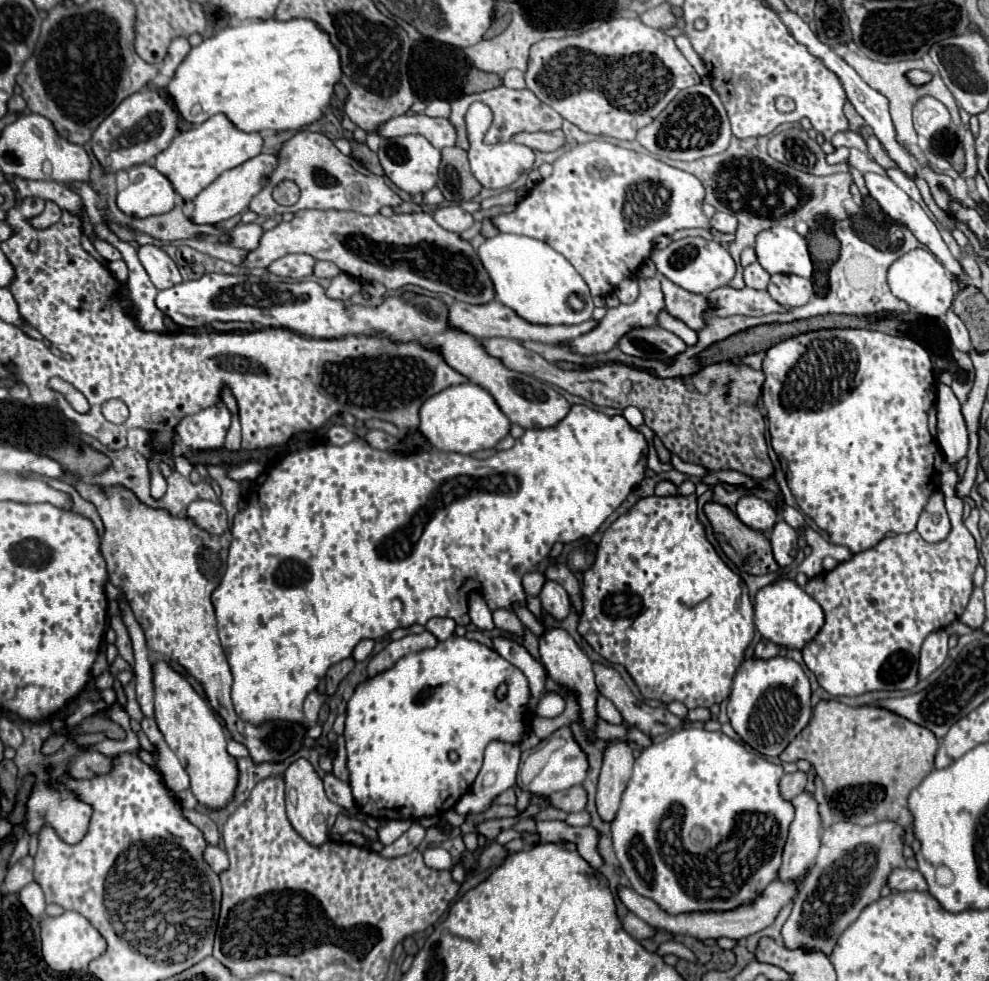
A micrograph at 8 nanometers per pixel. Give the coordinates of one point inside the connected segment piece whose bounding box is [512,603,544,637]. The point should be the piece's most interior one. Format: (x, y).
(524, 615)

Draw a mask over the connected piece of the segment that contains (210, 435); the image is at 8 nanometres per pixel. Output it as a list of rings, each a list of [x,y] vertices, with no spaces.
[[[218,401],[210,409],[186,415],[178,423],[176,433],[190,451],[212,451],[224,445],[228,427],[230,427],[230,411],[222,401]]]

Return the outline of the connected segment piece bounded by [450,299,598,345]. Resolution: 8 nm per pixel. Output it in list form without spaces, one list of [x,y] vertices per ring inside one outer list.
[[[456,301],[452,307],[450,307],[450,325],[452,327],[458,327],[478,339],[488,339],[488,337],[510,337],[510,339],[516,339],[516,341],[524,341],[524,339],[530,339],[530,341],[540,341],[540,343],[548,343],[548,345],[558,345],[562,341],[570,341],[570,339],[576,339],[578,335],[584,335],[588,333],[590,329],[594,329],[598,323],[594,319],[586,321],[586,323],[580,323],[580,325],[570,325],[570,327],[564,327],[564,325],[532,325],[528,321],[524,321],[522,317],[518,317],[512,309],[508,309],[506,305],[502,305],[500,301],[490,301],[490,303],[484,303],[484,305],[470,305],[470,303],[462,303],[462,301]]]

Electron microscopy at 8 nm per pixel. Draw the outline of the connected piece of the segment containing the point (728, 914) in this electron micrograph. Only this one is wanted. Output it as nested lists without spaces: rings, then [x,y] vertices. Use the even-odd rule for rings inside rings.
[[[804,871],[798,879],[792,879],[790,883],[782,881],[782,879],[776,879],[772,881],[764,891],[762,895],[752,903],[752,905],[742,905],[734,911],[724,911],[724,913],[686,913],[686,915],[668,915],[664,913],[652,899],[646,899],[646,897],[640,897],[634,889],[628,889],[628,887],[620,887],[620,899],[624,901],[624,905],[634,913],[638,915],[640,919],[644,919],[646,923],[650,923],[652,927],[660,929],[660,931],[668,931],[668,933],[674,933],[674,935],[692,935],[696,939],[720,939],[720,937],[728,937],[728,939],[734,939],[734,941],[740,941],[740,939],[746,939],[762,929],[766,929],[768,925],[774,923],[776,915],[780,913],[780,909],[784,905],[788,905],[796,893],[798,893],[798,883],[806,877],[808,871]]]

